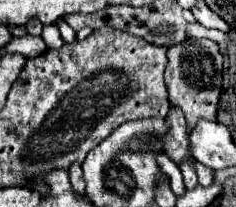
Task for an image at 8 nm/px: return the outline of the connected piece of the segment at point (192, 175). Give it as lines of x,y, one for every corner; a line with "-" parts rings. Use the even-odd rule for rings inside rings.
184,162
184,164
180,164
180,170
182,170
182,176
184,176
184,184
186,184
186,188
188,188
188,190
196,188
198,180
196,180
196,172
194,172
192,162

